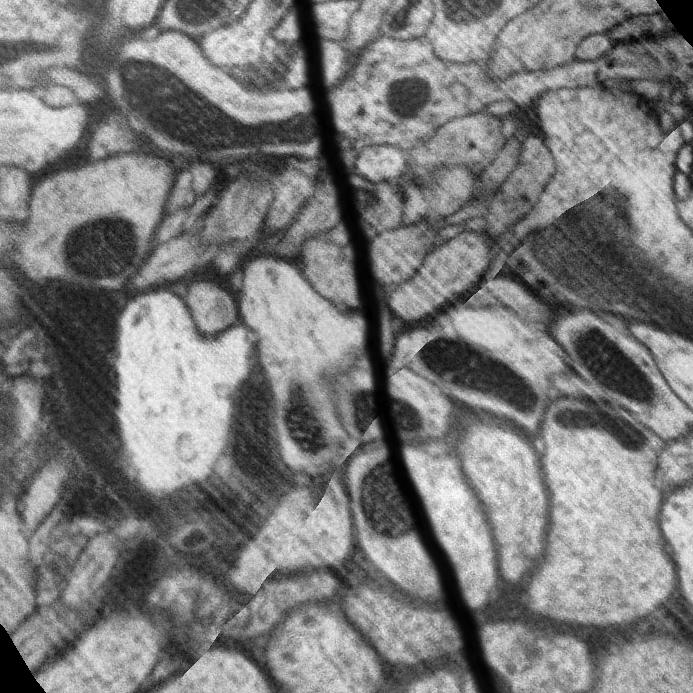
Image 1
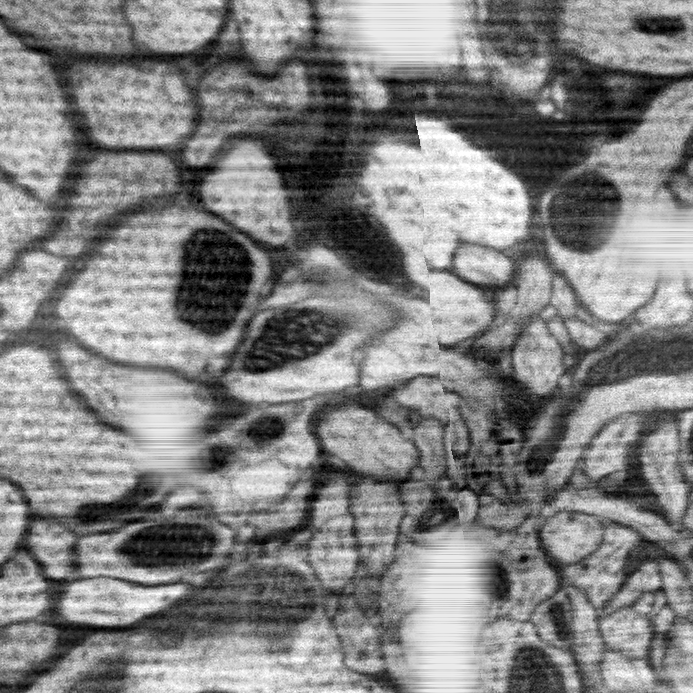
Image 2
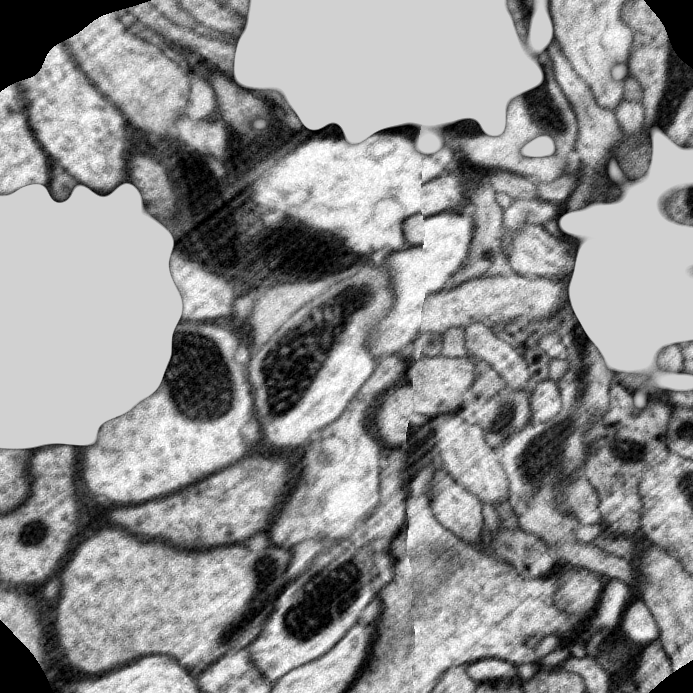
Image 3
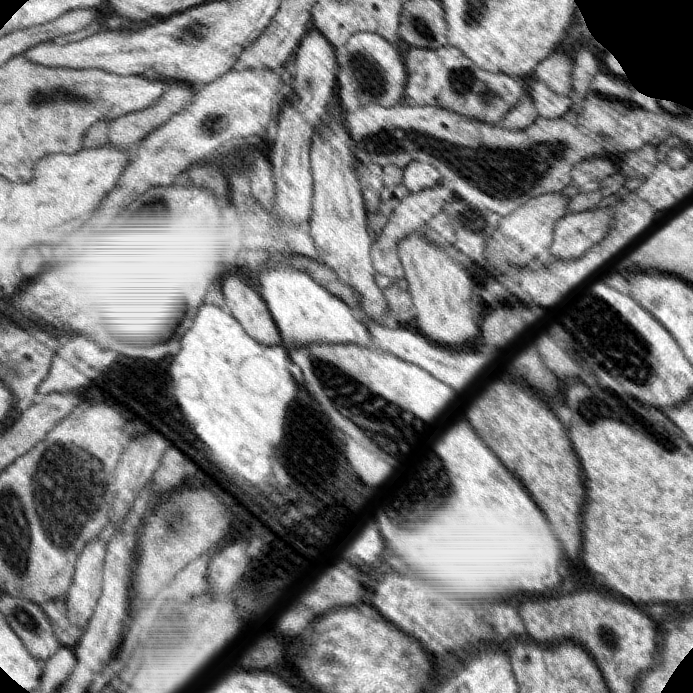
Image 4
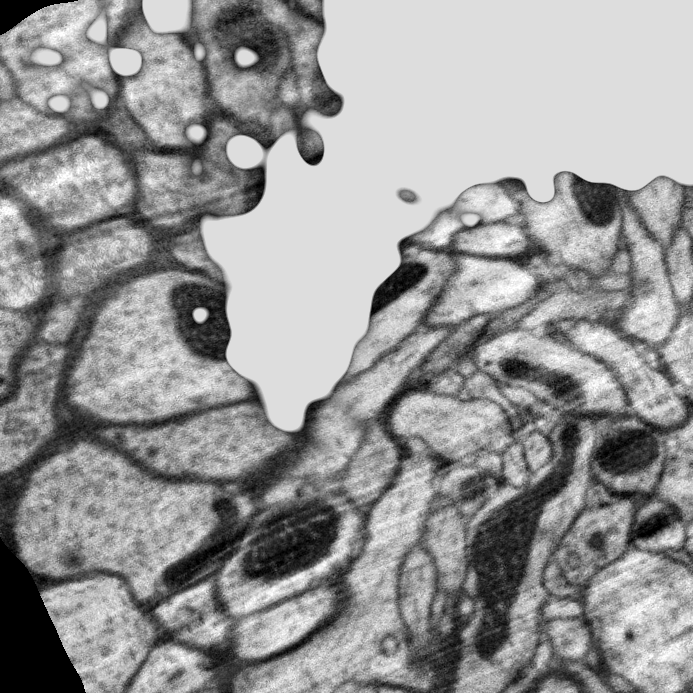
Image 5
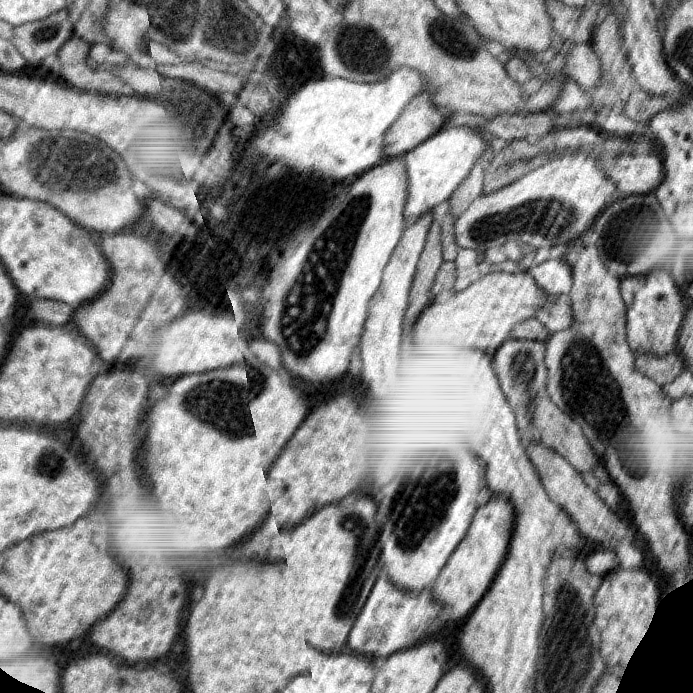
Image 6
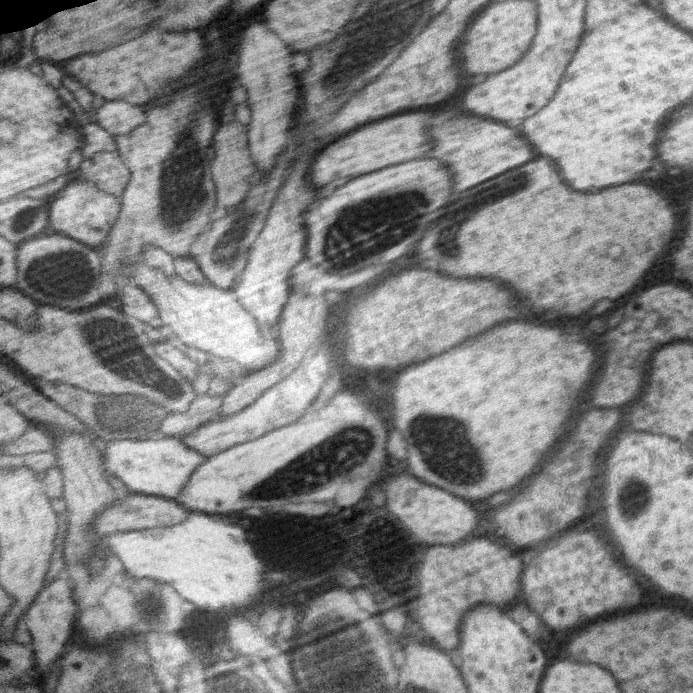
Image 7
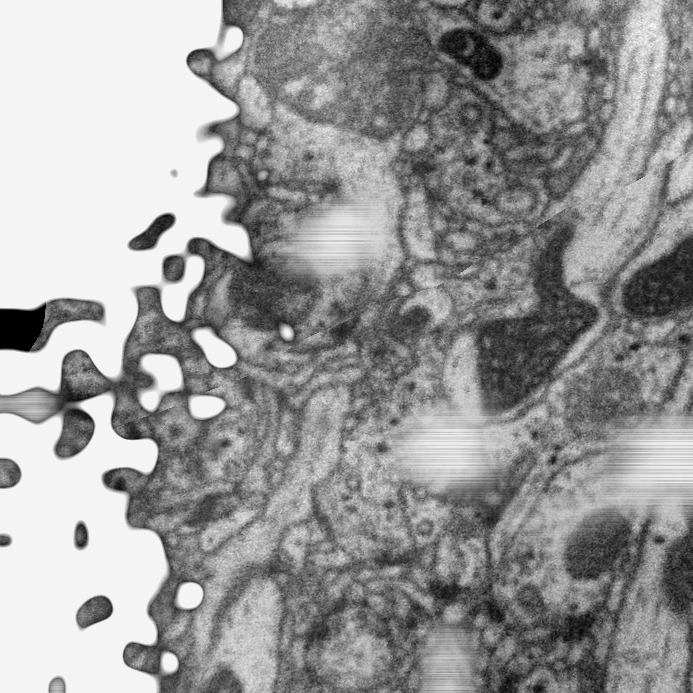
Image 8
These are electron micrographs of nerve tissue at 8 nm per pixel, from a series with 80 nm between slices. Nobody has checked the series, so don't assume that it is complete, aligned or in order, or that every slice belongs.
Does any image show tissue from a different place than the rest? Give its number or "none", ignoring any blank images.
8

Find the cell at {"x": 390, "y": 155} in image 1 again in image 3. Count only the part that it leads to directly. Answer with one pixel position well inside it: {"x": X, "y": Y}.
{"x": 547, "y": 402}

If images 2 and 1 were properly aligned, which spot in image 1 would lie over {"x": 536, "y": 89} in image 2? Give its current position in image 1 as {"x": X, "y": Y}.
{"x": 33, "y": 368}

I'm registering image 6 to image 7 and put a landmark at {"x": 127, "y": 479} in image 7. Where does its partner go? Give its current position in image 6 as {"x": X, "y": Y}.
{"x": 466, "y": 124}

